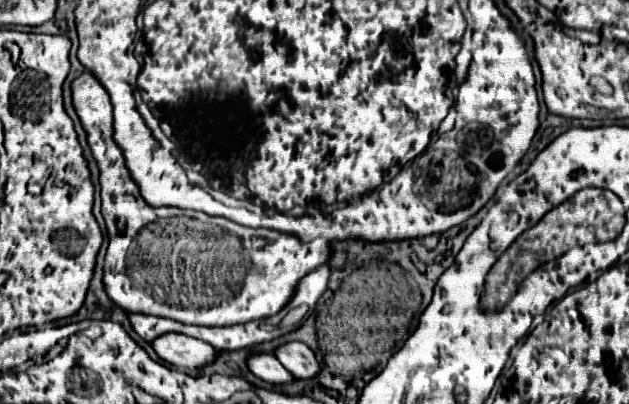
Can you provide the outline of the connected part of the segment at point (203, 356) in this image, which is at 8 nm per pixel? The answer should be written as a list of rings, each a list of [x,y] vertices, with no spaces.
[[[184,334],[160,336],[152,342],[152,346],[164,362],[178,368],[204,368],[220,356],[214,346]]]

